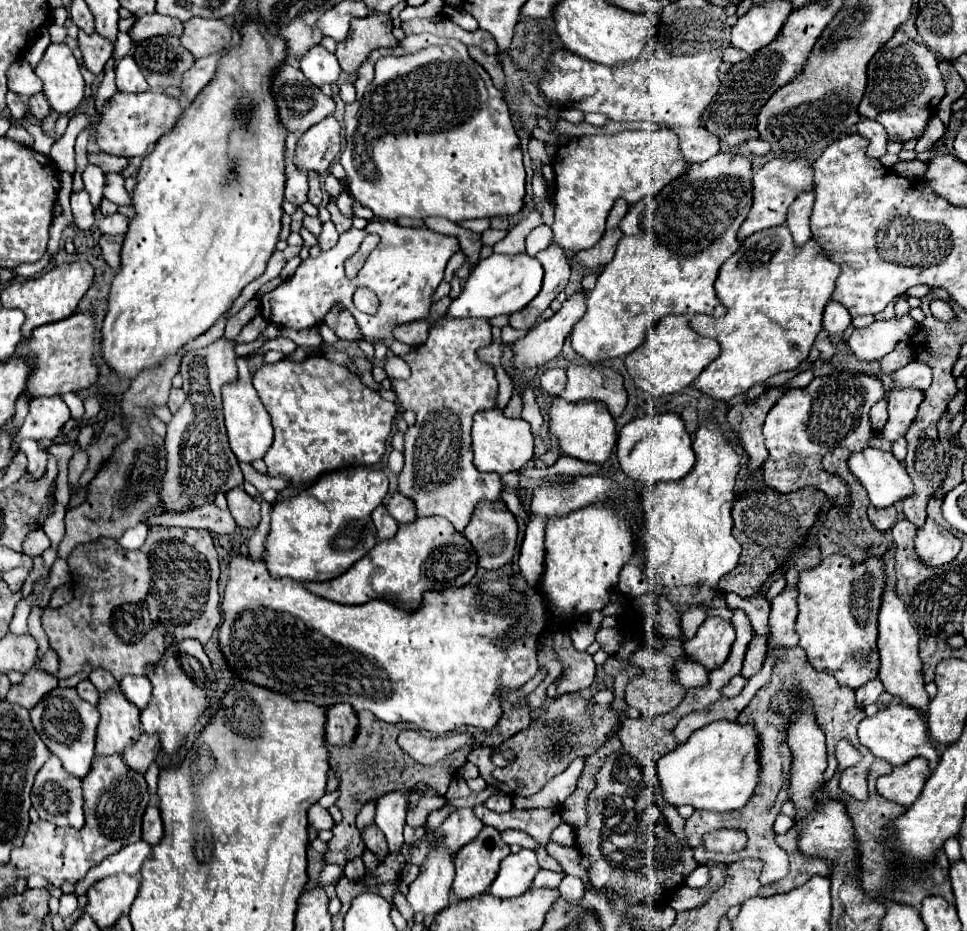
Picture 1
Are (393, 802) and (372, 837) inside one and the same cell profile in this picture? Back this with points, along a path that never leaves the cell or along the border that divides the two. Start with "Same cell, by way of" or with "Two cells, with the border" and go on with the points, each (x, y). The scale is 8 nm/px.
Two cells, with the border (374, 825), (377, 828), (379, 828), (379, 830), (381, 830), (381, 832), (383, 832), (383, 834), (385, 835), (390, 853)

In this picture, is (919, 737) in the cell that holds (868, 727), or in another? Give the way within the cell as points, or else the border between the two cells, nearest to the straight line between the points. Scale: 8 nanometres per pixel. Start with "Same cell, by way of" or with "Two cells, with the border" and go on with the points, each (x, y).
Same cell, by way of (895, 734), (902, 729)

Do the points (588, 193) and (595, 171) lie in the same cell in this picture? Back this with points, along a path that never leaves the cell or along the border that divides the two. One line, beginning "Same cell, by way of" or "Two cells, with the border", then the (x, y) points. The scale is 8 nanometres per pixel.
Same cell, by way of (588, 181)

